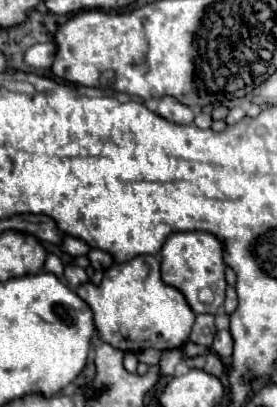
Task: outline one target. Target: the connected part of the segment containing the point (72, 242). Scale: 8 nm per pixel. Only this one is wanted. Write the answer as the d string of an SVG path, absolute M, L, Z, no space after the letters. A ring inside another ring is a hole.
M66 236L64 242L62 242L62 250L68 252L70 256L84 256L90 252L90 246L80 240L80 238L74 238L74 236Z

